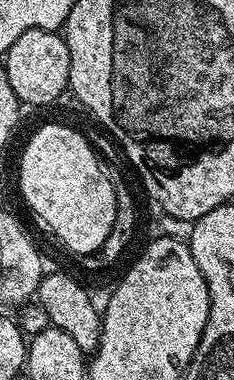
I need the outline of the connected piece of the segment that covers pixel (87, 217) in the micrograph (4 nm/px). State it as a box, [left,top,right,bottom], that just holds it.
[20,123,116,257]

